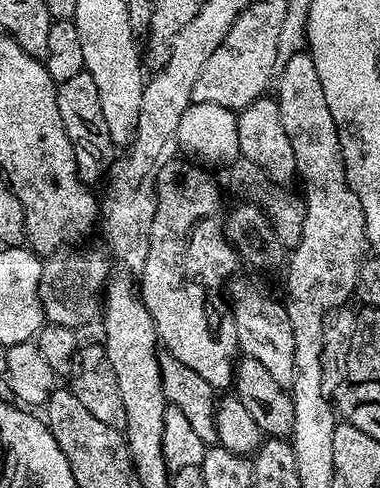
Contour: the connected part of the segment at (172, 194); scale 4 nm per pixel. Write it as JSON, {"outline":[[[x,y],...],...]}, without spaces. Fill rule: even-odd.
{"outline":[[[176,160],[165,164],[157,176],[155,199],[157,212],[149,232],[149,256],[141,271],[141,297],[155,325],[155,337],[166,353],[172,354],[181,364],[193,368],[216,392],[223,392],[232,385],[237,359],[240,357],[237,329],[228,303],[219,293],[224,293],[225,283],[241,266],[235,247],[227,241],[225,209],[219,186],[210,169],[191,160]]]}

